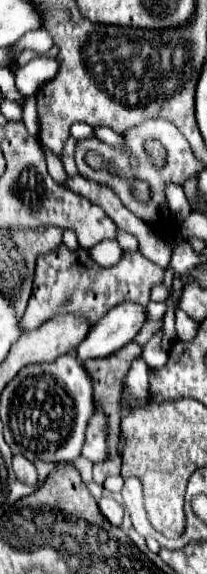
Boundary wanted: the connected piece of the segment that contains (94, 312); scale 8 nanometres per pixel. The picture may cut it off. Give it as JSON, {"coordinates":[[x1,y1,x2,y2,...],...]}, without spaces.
{"coordinates":[[60,245,54,253,42,255,36,259,34,289,28,301,28,309,22,317,22,327,32,331,40,327,54,315,60,313,78,313,88,321,96,323,106,315,114,305,122,301,136,301,148,305,150,291,154,285,160,285,164,279,164,269,142,259,136,251,122,251,122,259,112,267,100,267,88,253,88,249,70,251,66,245]]}

